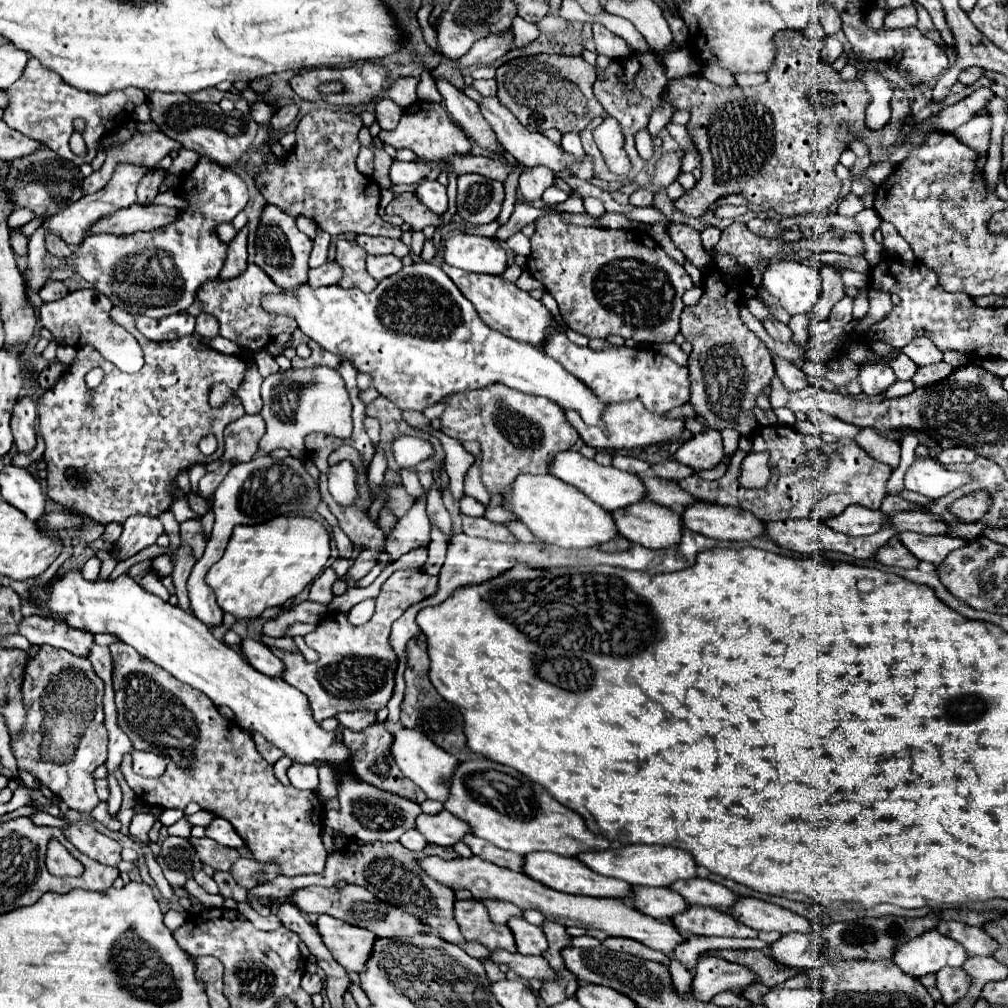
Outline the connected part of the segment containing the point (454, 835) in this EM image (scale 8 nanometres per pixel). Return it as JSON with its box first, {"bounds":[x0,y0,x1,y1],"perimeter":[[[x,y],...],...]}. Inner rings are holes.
{"bounds":[416,811,470,847],"perimeter":[[[442,811],[438,815],[418,815],[416,829],[434,845],[454,847],[458,841],[462,841],[466,835],[470,835],[470,827],[466,821],[458,819],[450,811]]]}

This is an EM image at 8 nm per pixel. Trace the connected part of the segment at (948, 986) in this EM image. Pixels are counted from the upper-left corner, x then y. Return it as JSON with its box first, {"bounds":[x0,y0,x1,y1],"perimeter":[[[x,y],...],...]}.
{"bounds":[936,967,972,1007],"perimeter":[[[944,967],[936,975],[936,987],[940,989],[946,1007],[950,1007],[950,1005],[958,1003],[960,999],[964,999],[968,995],[970,983],[972,983],[972,979],[970,979],[970,975],[964,969]]]}

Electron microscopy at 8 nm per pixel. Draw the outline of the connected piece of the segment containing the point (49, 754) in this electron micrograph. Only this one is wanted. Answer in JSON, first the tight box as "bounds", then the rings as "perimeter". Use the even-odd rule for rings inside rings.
{"bounds":[10,645,108,813],"perimeter":[[[42,645],[40,653],[28,661],[22,685],[26,735],[10,743],[20,771],[34,775],[68,807],[82,813],[90,813],[100,803],[94,791],[94,769],[106,763],[108,753],[102,697],[104,683],[88,659]]]}

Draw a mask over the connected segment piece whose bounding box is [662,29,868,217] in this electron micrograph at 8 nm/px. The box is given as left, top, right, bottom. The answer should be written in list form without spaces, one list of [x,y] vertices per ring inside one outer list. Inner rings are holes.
[[[784,29],[774,37],[776,43],[776,63],[768,71],[768,81],[760,87],[728,87],[722,89],[702,77],[682,77],[670,81],[662,93],[662,99],[670,101],[676,109],[690,109],[692,119],[688,123],[688,133],[694,139],[696,149],[702,155],[702,179],[694,189],[686,191],[674,201],[674,207],[686,217],[702,217],[706,209],[716,203],[722,195],[740,193],[746,201],[762,207],[764,211],[776,211],[786,217],[808,215],[812,211],[828,211],[840,195],[842,181],[834,173],[834,165],[840,153],[850,143],[852,127],[866,127],[864,115],[866,107],[858,99],[858,91],[866,91],[862,81],[842,81],[830,65],[820,61],[822,41],[810,41],[802,31]]]

